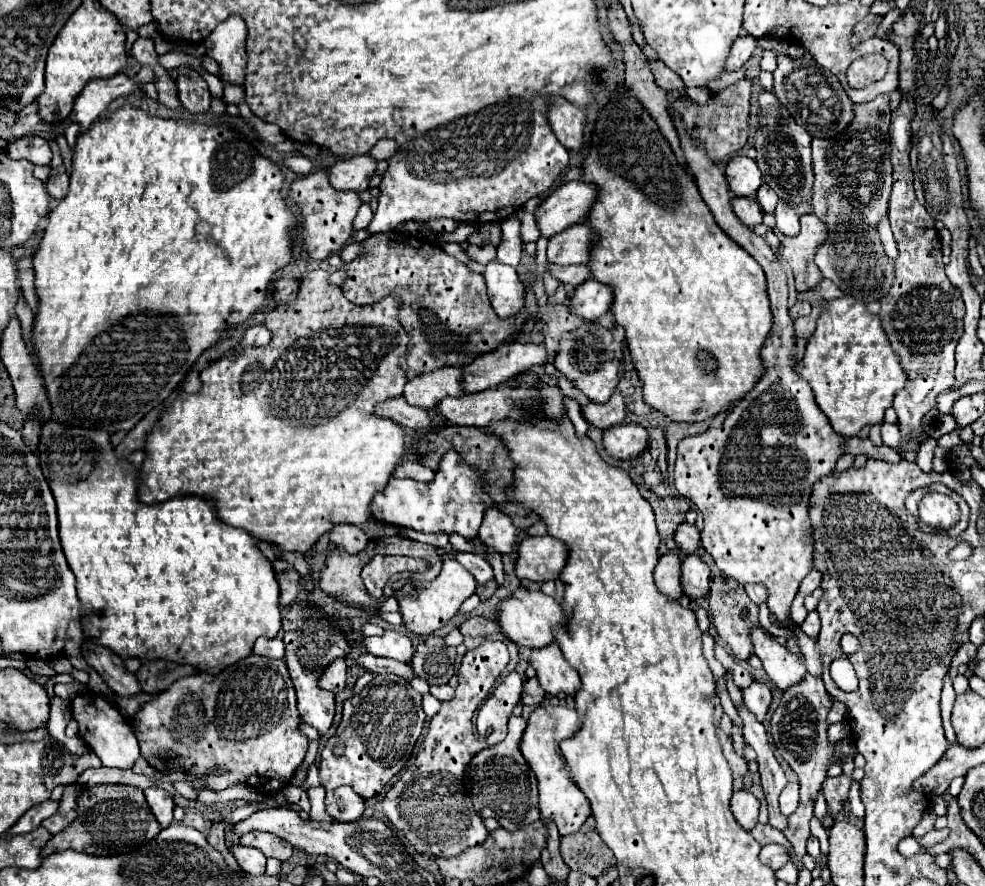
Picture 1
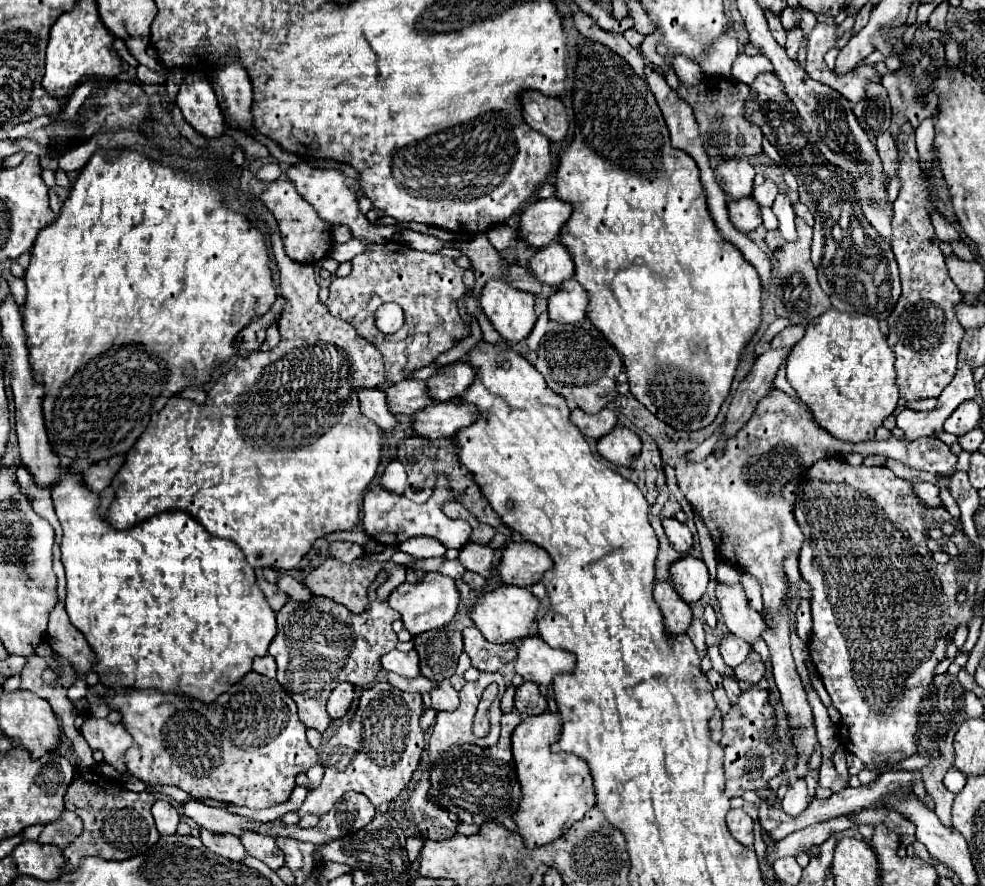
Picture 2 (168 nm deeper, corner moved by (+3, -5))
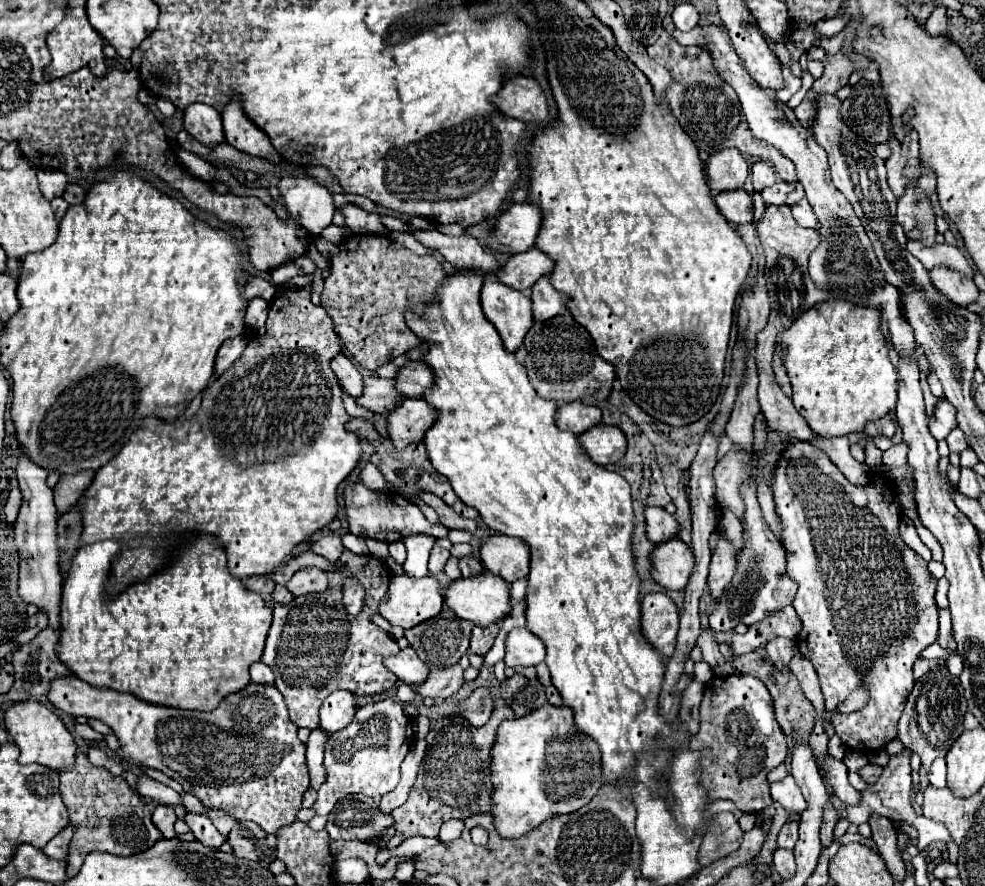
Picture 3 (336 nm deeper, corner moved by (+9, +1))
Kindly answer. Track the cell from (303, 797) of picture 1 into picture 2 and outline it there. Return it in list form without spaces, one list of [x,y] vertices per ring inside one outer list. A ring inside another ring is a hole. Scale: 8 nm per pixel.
[[[387,681],[365,689],[355,717],[349,723],[343,723],[329,739],[327,749],[321,749],[319,753],[319,763],[325,769],[321,785],[307,793],[307,799],[295,813],[299,817],[323,815],[331,811],[333,803],[345,791],[363,793],[375,807],[391,803],[411,781],[425,747],[425,731],[419,725],[421,715],[423,699],[419,693],[405,693]]]

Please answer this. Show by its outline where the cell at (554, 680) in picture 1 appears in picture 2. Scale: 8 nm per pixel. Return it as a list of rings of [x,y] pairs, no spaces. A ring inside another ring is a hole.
[[[529,637],[519,643],[515,671],[537,685],[549,687],[559,673],[571,673],[575,669],[573,653],[549,647],[541,637]]]

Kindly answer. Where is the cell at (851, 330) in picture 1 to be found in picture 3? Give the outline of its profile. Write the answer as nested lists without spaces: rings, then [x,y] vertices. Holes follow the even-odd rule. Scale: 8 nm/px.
[[[831,299],[823,305],[813,305],[803,317],[795,319],[789,329],[779,333],[777,345],[793,385],[793,405],[807,419],[809,427],[829,439],[849,433],[861,433],[867,421],[877,421],[887,415],[897,403],[897,371],[889,359],[887,345],[879,329],[879,311],[859,307],[851,301]]]

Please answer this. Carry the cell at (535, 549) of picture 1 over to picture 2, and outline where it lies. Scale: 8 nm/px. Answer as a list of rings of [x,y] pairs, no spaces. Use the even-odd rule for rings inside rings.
[[[529,541],[509,543],[499,563],[499,575],[505,583],[517,587],[531,587],[539,583],[543,573],[553,567],[553,561],[545,549]]]

